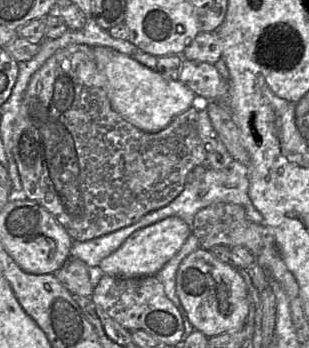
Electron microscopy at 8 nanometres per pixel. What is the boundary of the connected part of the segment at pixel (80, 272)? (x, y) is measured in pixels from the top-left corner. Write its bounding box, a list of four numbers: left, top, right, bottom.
[53,256,94,297]

